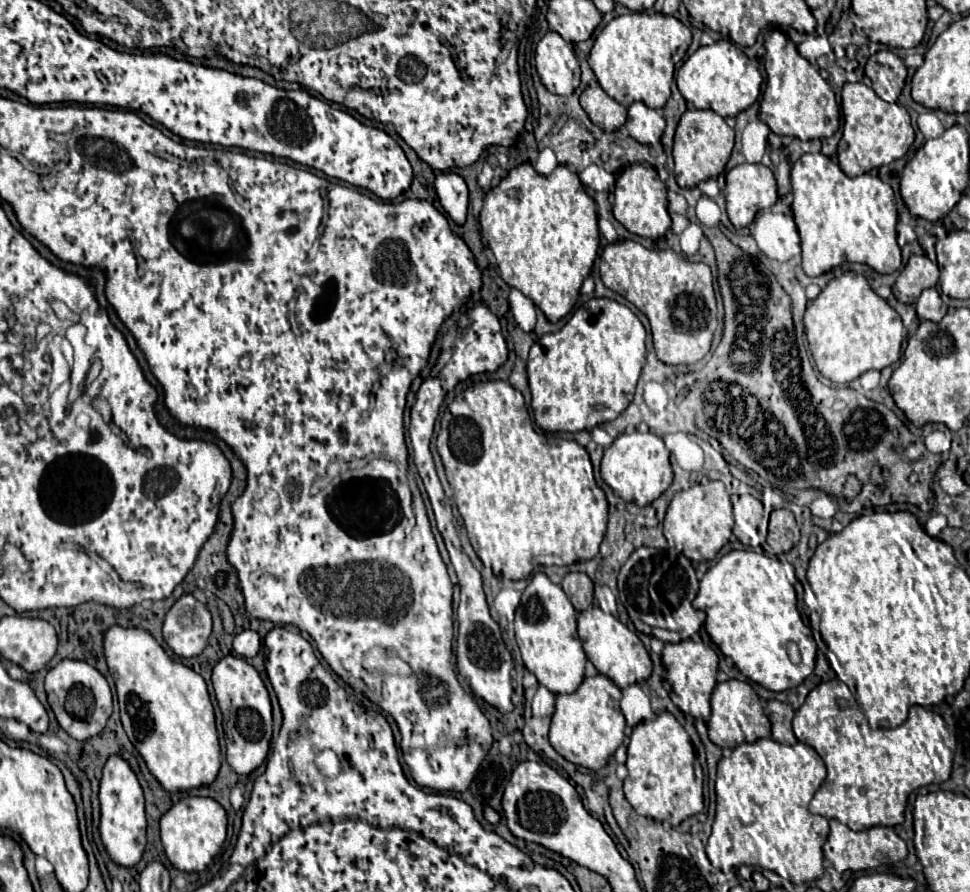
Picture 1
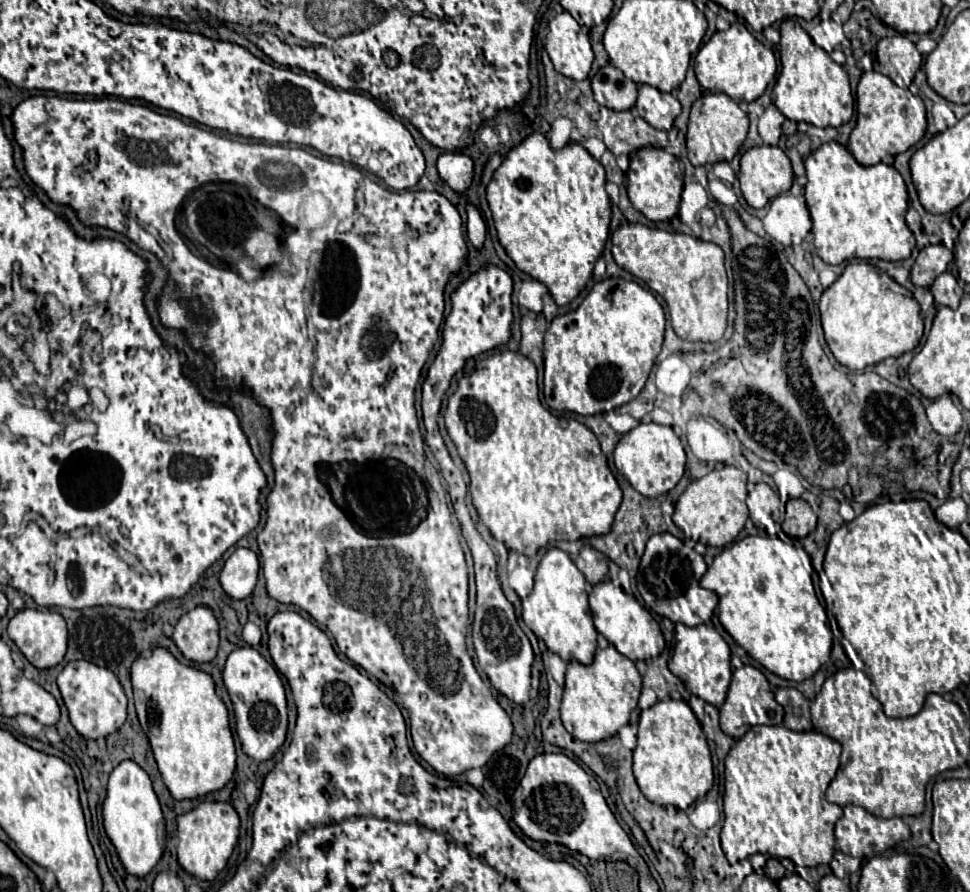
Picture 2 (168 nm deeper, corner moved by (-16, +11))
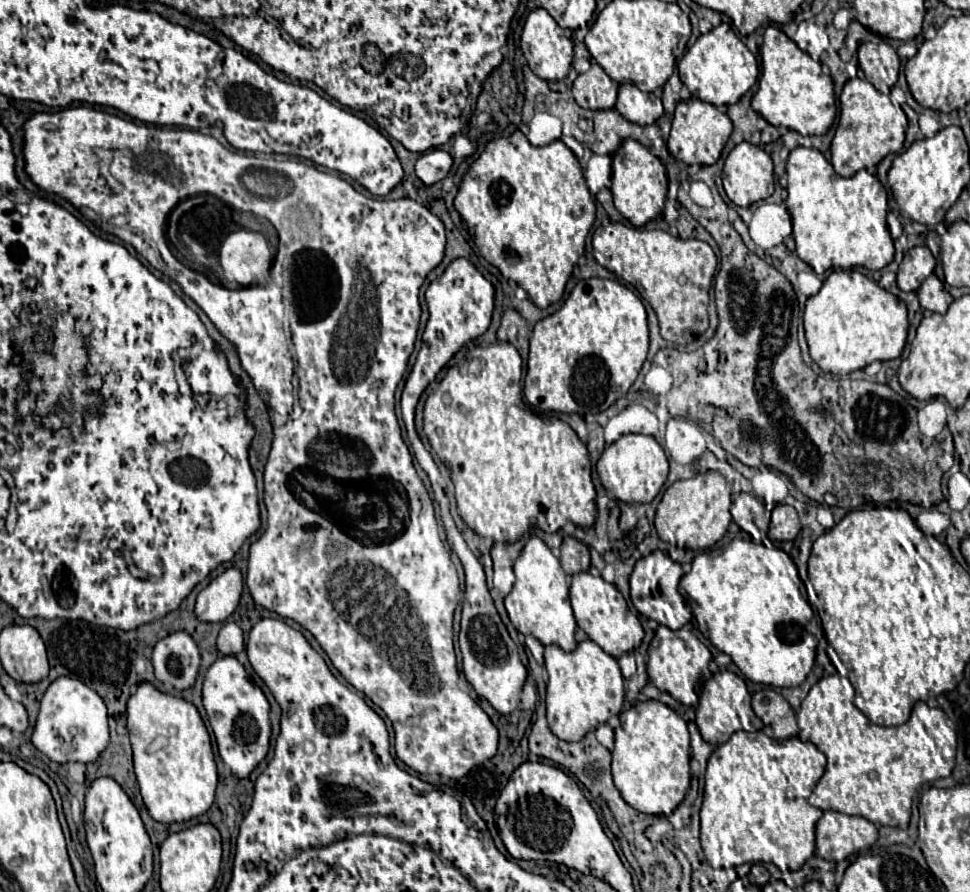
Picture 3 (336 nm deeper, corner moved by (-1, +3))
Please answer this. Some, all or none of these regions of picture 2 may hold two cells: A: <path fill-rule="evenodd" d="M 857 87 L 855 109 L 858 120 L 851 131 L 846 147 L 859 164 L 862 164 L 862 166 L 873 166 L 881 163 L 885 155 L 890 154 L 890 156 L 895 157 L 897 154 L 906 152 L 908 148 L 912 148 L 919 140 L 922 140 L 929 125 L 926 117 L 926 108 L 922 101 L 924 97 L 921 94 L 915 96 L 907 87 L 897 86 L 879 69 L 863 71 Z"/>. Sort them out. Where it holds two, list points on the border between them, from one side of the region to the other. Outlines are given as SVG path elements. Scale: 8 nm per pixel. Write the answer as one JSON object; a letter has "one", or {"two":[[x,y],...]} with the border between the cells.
{"A":"one"}

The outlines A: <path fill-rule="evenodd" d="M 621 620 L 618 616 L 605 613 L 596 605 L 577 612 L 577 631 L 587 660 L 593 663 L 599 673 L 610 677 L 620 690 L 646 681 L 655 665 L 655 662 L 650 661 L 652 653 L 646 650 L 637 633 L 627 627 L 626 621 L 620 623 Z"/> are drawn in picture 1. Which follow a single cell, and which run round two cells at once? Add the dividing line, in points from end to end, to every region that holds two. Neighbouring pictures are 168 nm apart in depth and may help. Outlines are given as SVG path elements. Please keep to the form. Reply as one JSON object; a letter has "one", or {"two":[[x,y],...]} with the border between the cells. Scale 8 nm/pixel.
{"A":"one"}

